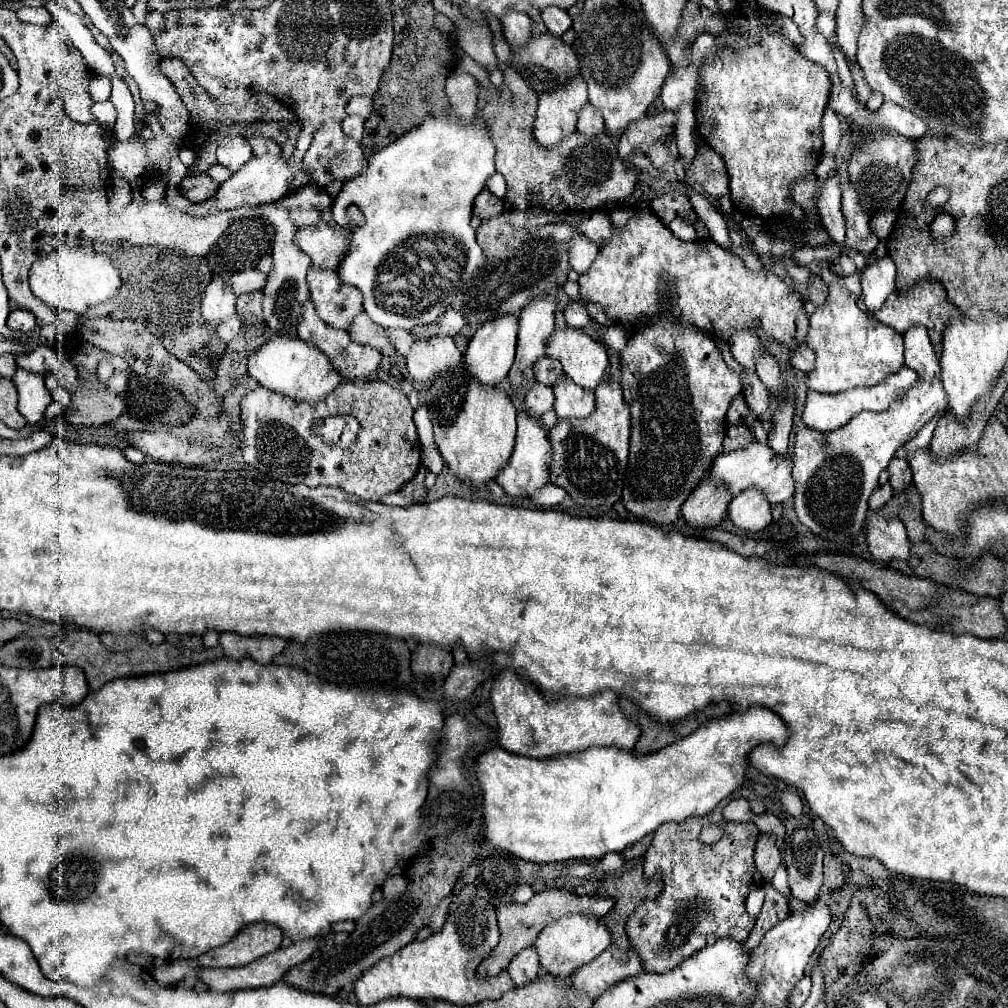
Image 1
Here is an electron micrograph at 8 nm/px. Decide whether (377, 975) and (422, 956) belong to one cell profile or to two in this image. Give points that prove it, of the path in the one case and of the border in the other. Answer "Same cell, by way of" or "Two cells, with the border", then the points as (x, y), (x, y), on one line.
Same cell, by way of (399, 978)

